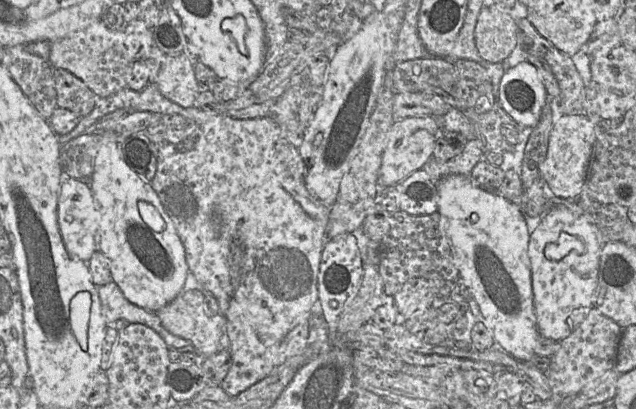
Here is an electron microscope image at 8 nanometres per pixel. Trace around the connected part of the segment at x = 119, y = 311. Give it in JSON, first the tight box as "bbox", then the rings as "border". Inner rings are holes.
{"bbox":[97,282,191,349],"border":[[[110,282],[97,288],[102,316],[106,323],[114,323],[118,319],[126,320],[130,324],[140,323],[153,329],[165,341],[168,347],[179,349],[191,342],[173,335],[166,330],[156,313],[140,308],[129,302],[115,282]]]}

